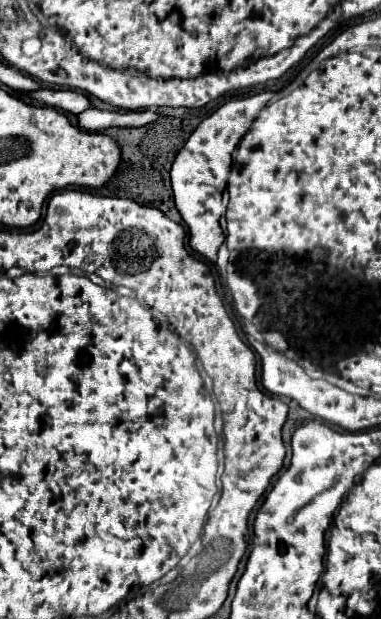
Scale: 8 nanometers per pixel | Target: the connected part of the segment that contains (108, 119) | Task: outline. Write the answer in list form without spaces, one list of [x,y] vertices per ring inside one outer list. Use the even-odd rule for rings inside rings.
[[[87,108],[77,116],[79,128],[87,130],[87,132],[101,132],[107,128],[137,128],[137,126],[145,126],[153,120],[157,120],[159,114],[155,112],[111,112],[111,110],[97,110],[97,108]]]

